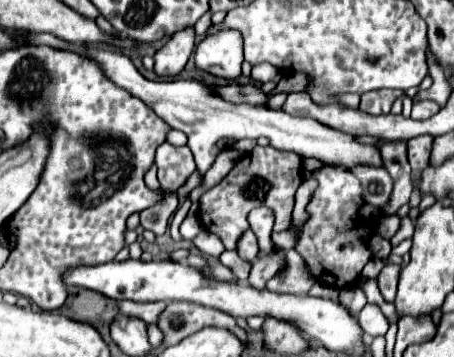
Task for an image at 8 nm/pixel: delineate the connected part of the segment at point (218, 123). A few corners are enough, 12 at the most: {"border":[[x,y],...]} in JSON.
{"border":[[122,52],[84,58],[188,136],[198,172],[220,138],[270,138],[328,164],[380,150],[282,110],[232,104],[196,80],[146,80]]}

